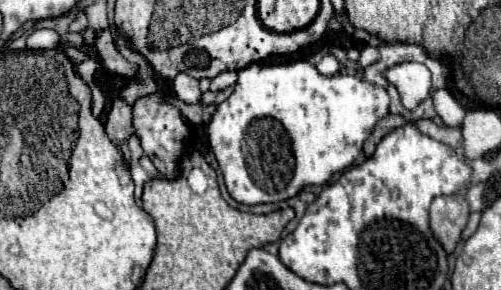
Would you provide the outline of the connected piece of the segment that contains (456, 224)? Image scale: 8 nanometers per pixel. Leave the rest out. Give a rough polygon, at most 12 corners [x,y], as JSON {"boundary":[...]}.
{"boundary":[[463,195],[431,203],[431,229],[447,253],[461,239],[469,205]]}

